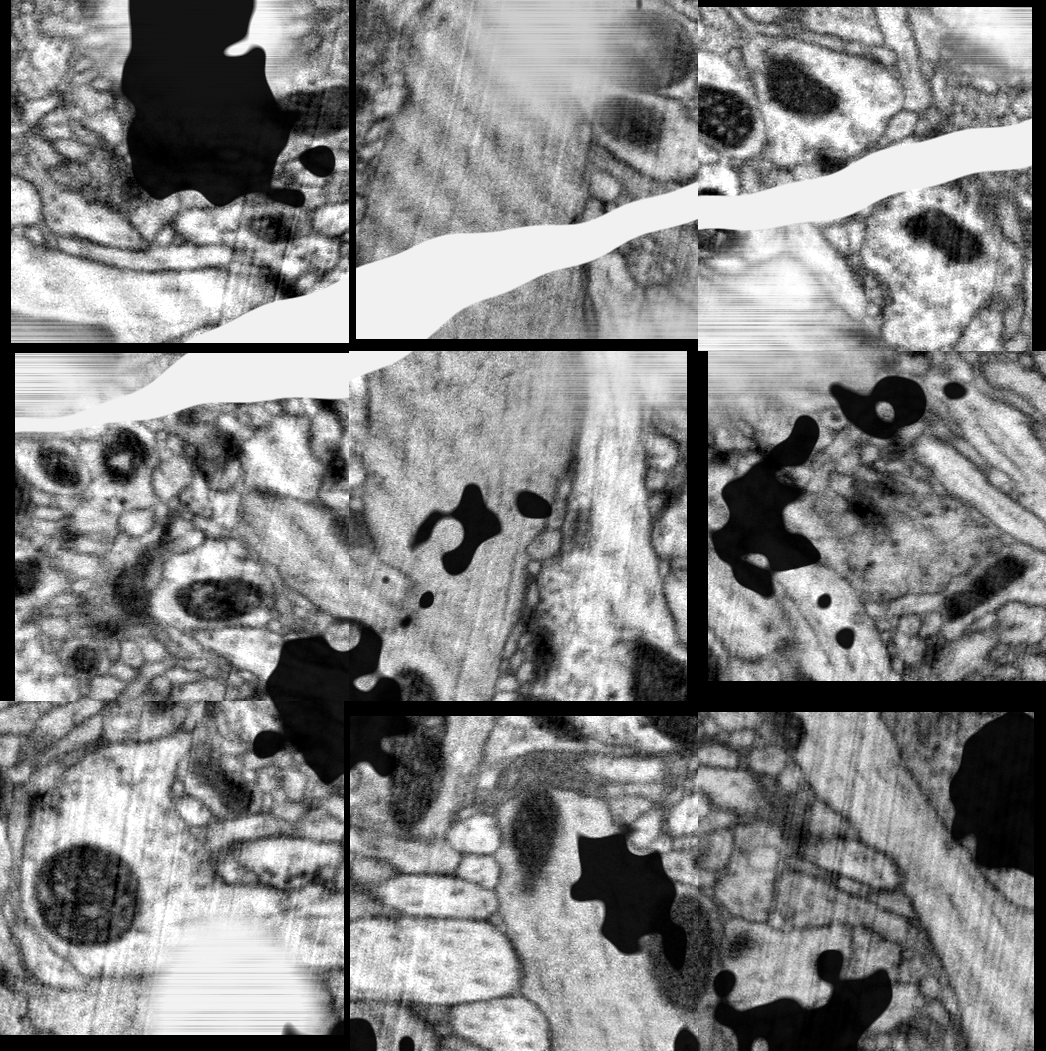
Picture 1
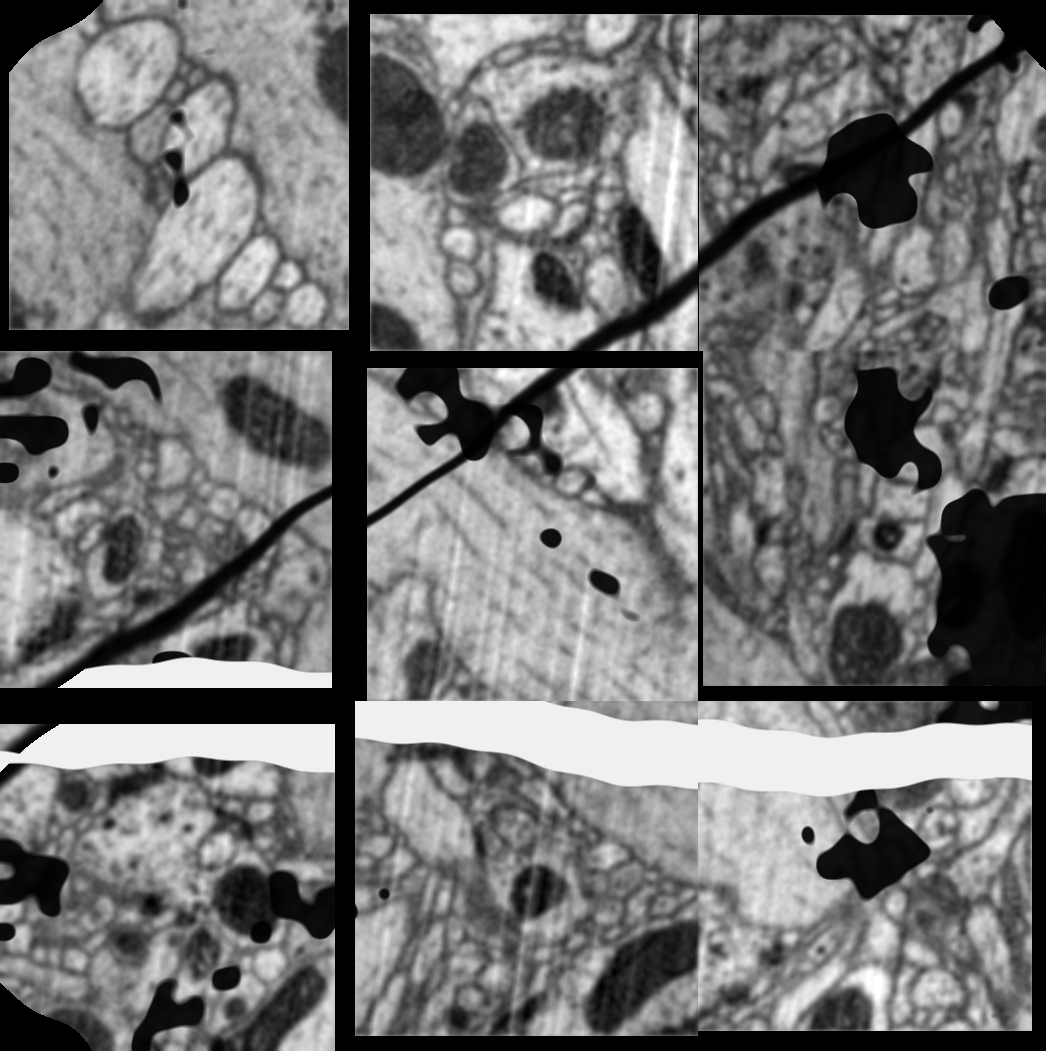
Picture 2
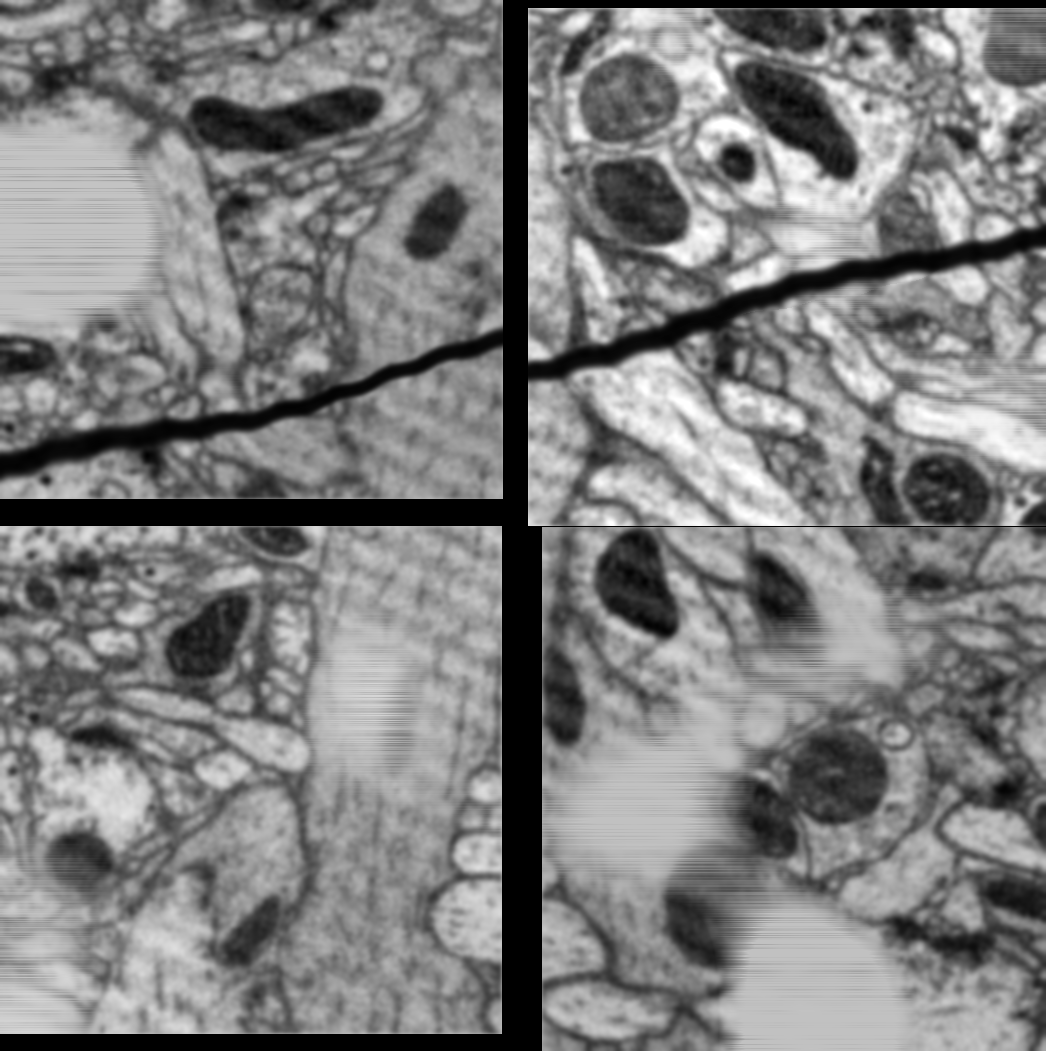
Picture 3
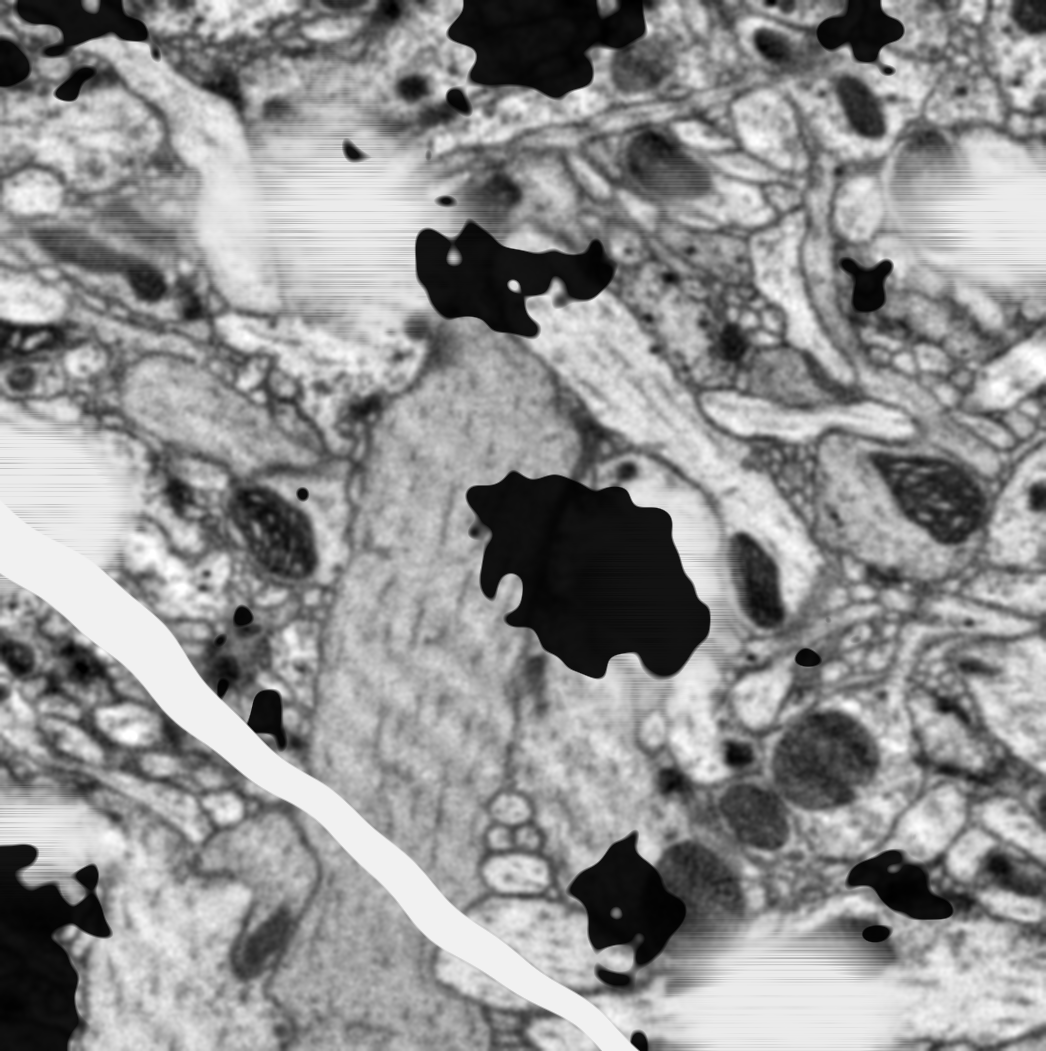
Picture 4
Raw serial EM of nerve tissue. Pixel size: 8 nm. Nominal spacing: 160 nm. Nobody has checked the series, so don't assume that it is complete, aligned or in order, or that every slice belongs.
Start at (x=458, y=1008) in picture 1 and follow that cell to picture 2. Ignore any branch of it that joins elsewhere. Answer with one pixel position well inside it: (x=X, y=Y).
(x=197, y=133)

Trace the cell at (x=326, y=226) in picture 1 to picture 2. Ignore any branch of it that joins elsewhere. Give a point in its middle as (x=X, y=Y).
(x=604, y=855)

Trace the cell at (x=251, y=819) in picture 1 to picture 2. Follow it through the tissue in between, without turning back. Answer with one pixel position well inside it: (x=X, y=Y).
(x=69, y=522)

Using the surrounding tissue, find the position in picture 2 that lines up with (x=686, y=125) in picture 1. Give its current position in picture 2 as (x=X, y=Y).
(x=898, y=621)

